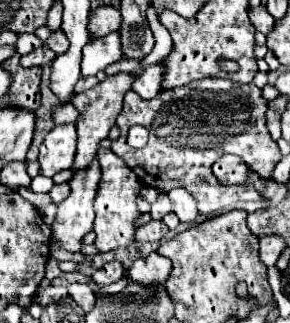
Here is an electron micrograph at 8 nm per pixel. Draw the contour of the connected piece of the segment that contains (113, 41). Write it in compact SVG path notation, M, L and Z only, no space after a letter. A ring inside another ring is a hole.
M111 32L105 38L91 40L83 46L83 62L81 62L81 74L83 76L95 76L97 72L105 70L109 64L121 60L121 42L119 32Z

